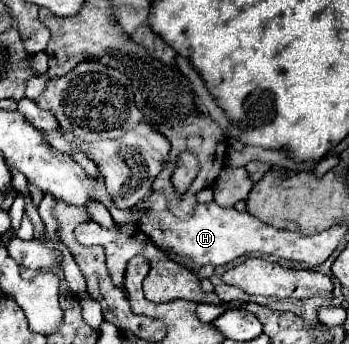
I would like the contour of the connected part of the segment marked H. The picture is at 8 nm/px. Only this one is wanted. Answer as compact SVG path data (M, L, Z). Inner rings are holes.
M163 191L151 193L151 207L145 213L145 219L139 223L141 231L161 249L173 249L177 255L191 259L197 265L225 265L233 259L259 251L265 255L275 255L275 241L283 237L271 225L265 225L255 215L247 211L237 211L235 207L221 207L217 203L197 203L189 213L189 219L179 219L167 209L167 197Z

